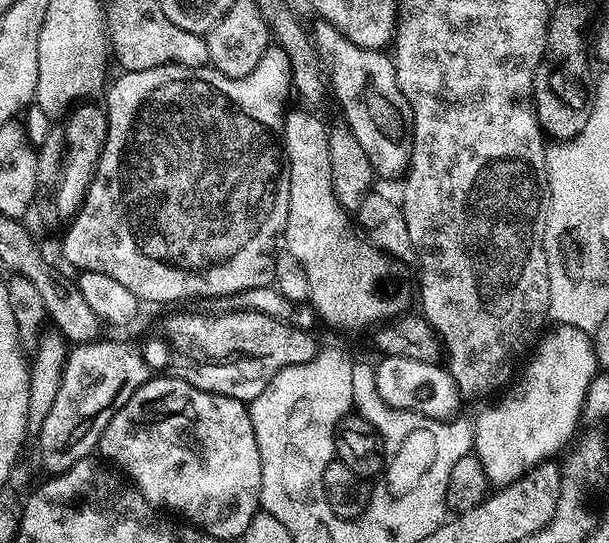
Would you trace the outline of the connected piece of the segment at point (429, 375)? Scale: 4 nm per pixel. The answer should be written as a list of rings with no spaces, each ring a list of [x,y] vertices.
[[[388,355],[374,364],[377,393],[381,393],[381,401],[393,405],[397,409],[405,409],[413,413],[421,413],[430,419],[450,420],[461,404],[461,396],[453,381],[450,371],[439,363],[412,361],[409,357]]]

